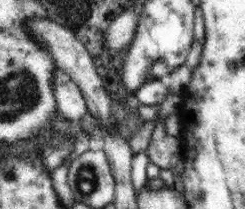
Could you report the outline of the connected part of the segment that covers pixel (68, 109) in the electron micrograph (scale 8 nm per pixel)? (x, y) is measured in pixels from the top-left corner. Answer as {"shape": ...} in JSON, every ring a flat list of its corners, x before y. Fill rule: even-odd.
{"shape":[[59,68,54,70,52,89,57,112,65,115,69,121,80,121,89,113,82,92,73,79]]}

